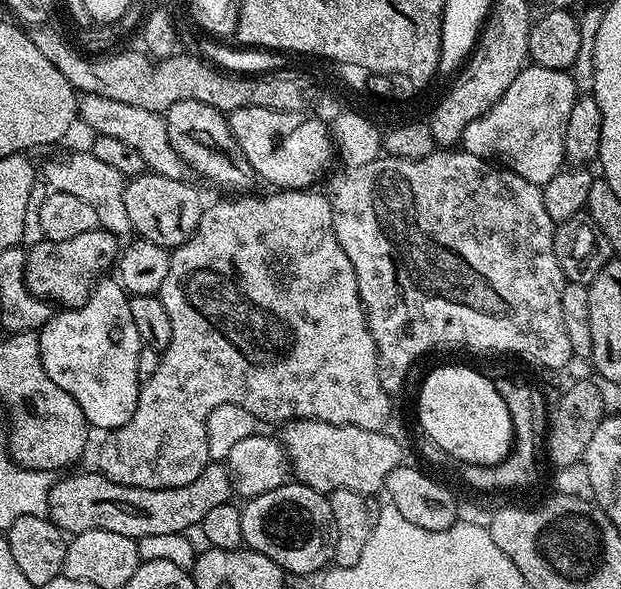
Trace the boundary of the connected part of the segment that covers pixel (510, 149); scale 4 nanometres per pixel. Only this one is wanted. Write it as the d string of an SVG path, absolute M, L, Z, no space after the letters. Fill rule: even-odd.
M527 65L521 73L504 89L500 101L480 117L476 117L464 129L461 150L472 153L481 159L504 167L506 170L524 177L542 187L567 162L565 155L565 126L568 115L577 102L580 93L569 71L544 69Z

